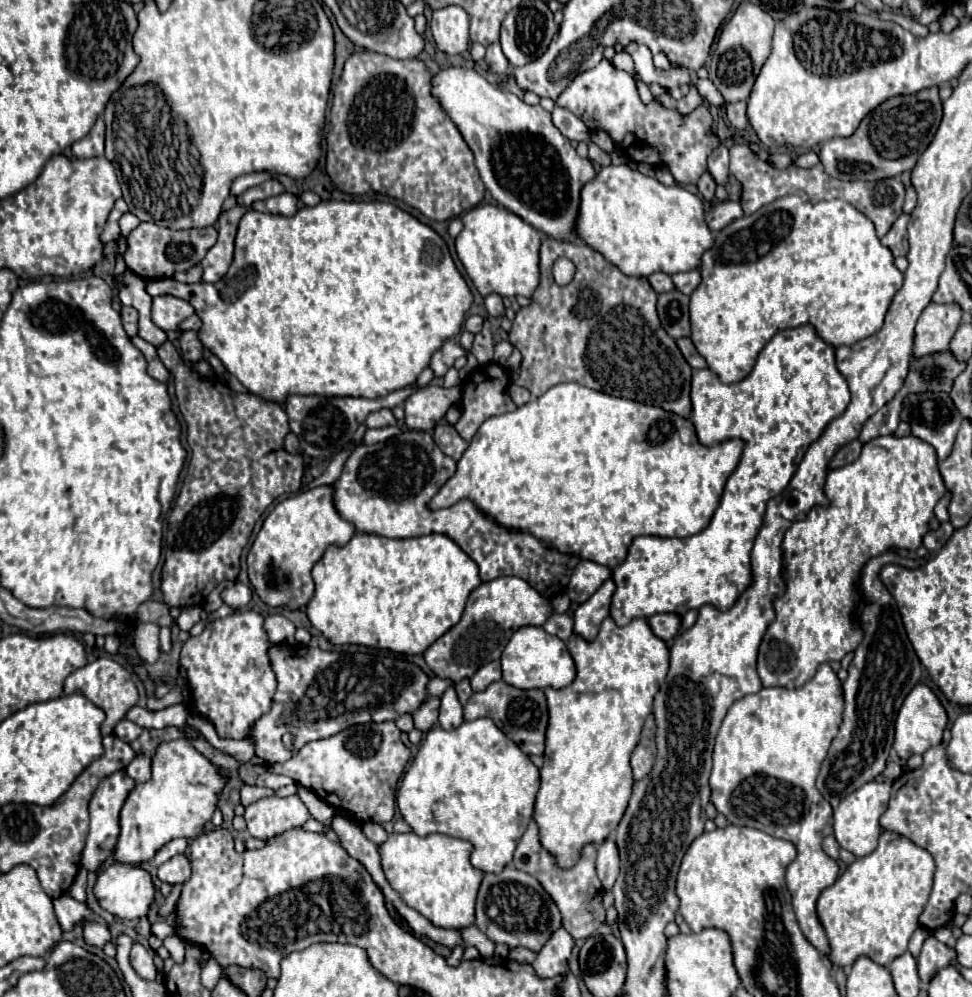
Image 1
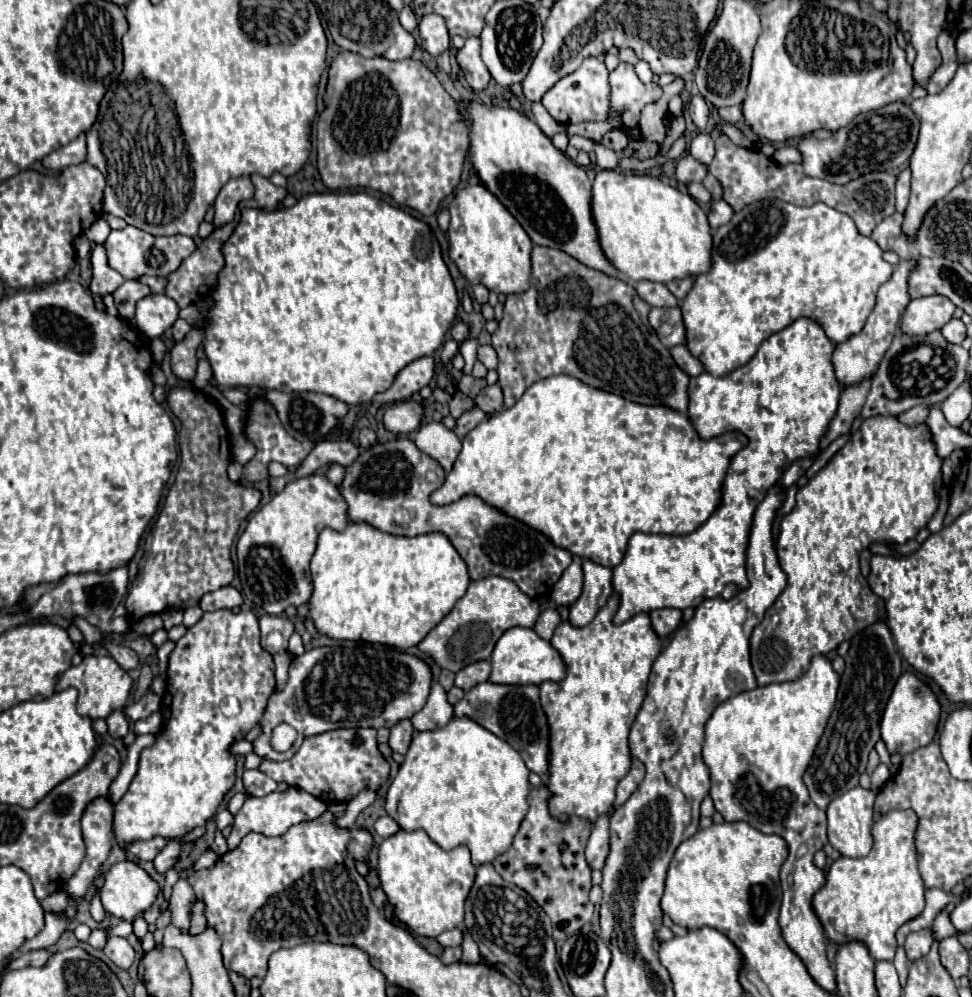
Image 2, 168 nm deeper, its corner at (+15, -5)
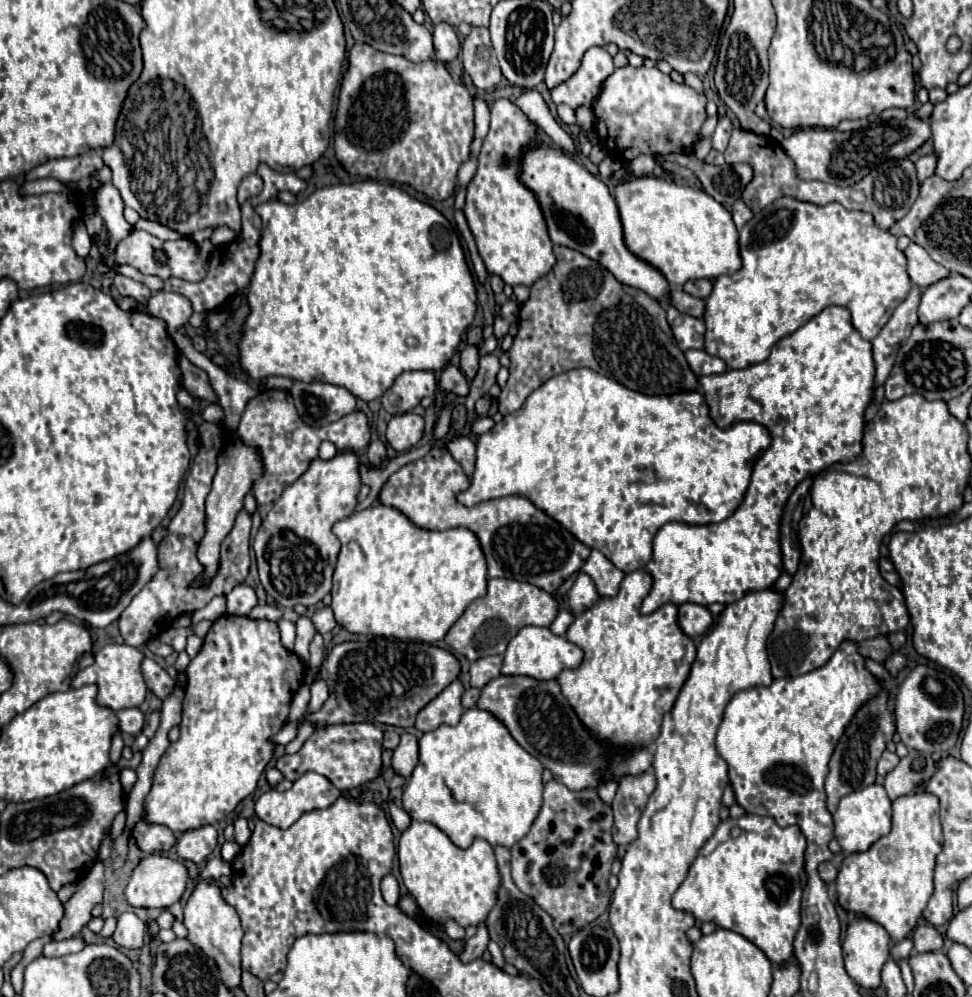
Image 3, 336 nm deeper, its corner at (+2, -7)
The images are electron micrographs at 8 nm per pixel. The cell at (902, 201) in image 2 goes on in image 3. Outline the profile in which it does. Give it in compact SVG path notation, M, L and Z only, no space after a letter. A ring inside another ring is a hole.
M929 153L929 155L923 155L917 163L917 173L919 173L919 181L931 177L935 173L935 167L937 167L937 155Z

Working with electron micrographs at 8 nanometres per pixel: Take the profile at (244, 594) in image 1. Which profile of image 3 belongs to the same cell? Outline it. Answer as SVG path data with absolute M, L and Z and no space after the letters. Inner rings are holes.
M241 583L227 595L227 613L231 615L249 615L249 611L257 605L255 591Z

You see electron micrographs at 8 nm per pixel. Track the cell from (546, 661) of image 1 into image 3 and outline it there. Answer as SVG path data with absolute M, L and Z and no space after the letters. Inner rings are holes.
M523 627L507 645L505 661L503 661L503 675L527 675L533 679L555 679L563 669L575 669L583 661L583 651L567 641L565 637L553 635L549 627Z

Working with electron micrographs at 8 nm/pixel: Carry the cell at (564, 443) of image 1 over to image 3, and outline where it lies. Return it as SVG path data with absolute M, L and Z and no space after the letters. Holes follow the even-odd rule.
M587 367L573 369L559 373L545 381L537 391L533 391L523 407L511 415L505 415L491 431L479 437L477 441L477 465L475 473L471 477L471 487L457 495L457 499L471 507L489 499L499 499L507 495L523 495L529 497L539 509L543 509L549 517L559 521L567 531L571 531L581 543L585 543L591 549L601 551L615 567L619 567L623 573L633 573L637 569L645 569L645 565L651 559L651 547L655 533L669 521L681 521L689 525L707 525L707 523L719 523L735 513L739 503L743 501L743 495L747 491L751 471L759 455L771 445L771 435L767 427L753 423L753 421L737 421L731 427L717 427L713 419L709 417L709 405L705 401L703 391L683 391L681 395L641 395L639 391L629 391L625 385L593 371Z

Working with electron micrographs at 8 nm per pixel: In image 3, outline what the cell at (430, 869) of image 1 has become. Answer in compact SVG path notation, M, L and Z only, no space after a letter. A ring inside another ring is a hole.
M411 821L399 839L397 853L405 887L415 897L425 917L435 923L443 925L447 919L455 919L461 927L479 925L487 919L493 903L497 903L501 875L493 847L485 839L475 839L469 849L461 849L433 823Z

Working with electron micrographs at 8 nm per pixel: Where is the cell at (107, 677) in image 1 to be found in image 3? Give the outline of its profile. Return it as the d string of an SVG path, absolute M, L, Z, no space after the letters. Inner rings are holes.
M109 643L105 645L101 651L95 653L95 661L93 665L89 665L87 669L79 671L73 679L73 687L83 687L89 683L95 683L99 687L97 693L97 703L103 707L109 707L113 711L125 709L125 707L139 707L145 701L145 681L143 681L143 673L141 673L141 663L143 663L145 655L141 653L141 649L125 645L125 643Z

